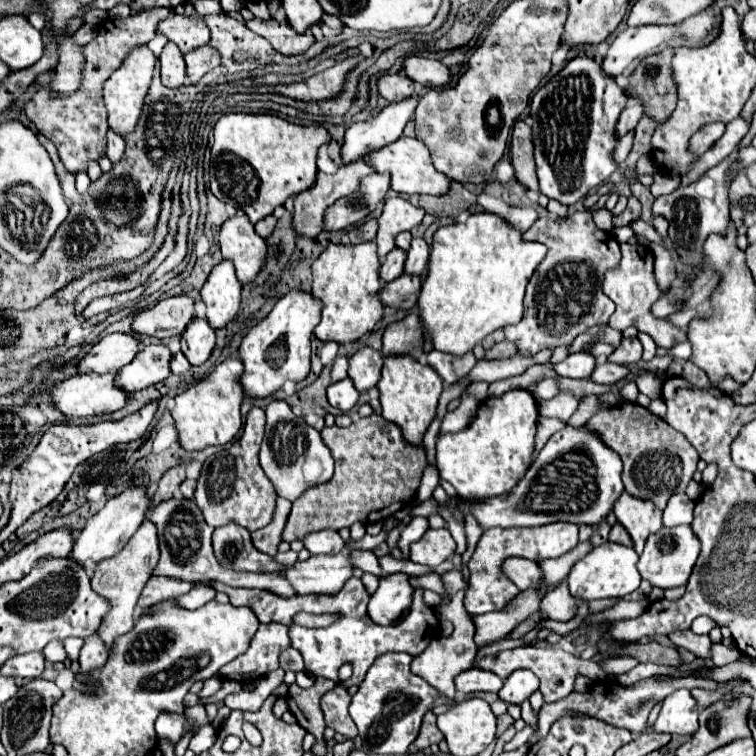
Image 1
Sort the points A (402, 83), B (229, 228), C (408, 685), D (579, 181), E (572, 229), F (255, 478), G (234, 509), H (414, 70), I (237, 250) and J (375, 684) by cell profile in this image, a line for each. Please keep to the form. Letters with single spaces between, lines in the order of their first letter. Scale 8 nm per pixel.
A
B I
C J
D
E
F G
H

